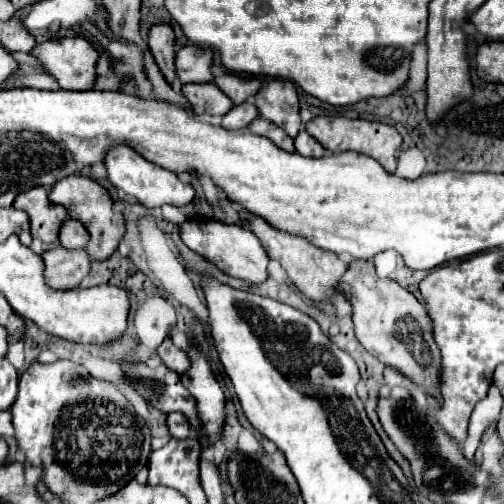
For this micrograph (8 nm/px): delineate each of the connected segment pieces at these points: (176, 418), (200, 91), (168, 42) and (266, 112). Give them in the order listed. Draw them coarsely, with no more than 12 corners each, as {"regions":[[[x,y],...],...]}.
{"regions":[[[169,413],[171,437],[187,439],[191,429],[181,413]],[[187,83],[195,115],[225,115],[233,103],[215,83]],[[153,25],[149,49],[163,77],[173,83],[175,35]],[[275,79],[255,95],[261,117],[283,127],[301,131],[297,91]]]}

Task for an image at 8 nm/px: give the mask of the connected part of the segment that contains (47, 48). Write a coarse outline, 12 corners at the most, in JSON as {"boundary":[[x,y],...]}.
{"boundary":[[83,37],[33,49],[61,89],[95,85],[99,53]]}

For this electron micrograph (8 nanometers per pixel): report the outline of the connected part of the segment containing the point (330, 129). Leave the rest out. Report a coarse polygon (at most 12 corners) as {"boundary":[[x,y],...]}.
{"boundary":[[315,117],[305,129],[333,153],[357,151],[395,173],[401,135],[367,119]]}

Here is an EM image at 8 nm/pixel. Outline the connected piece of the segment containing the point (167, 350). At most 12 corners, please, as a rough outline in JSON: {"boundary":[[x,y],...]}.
{"boundary":[[167,337],[157,353],[175,373],[189,369],[187,353]]}

